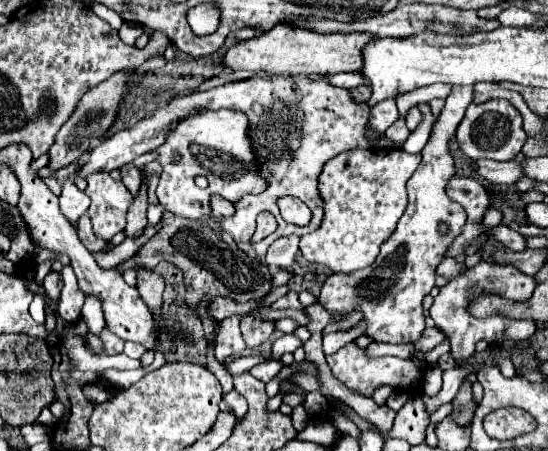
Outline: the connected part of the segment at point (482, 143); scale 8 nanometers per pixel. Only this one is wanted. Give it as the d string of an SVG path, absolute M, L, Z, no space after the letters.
M488 100L478 106L476 104L468 106L466 116L456 130L456 140L460 142L460 150L470 160L492 158L498 162L506 162L520 154L520 150L526 142L526 132L522 128L520 112L508 100Z

